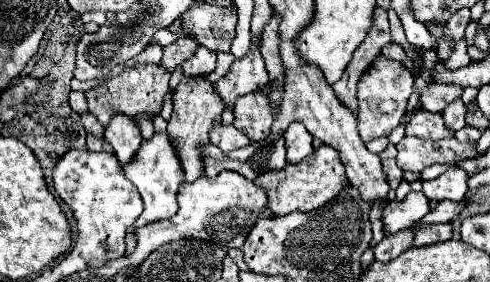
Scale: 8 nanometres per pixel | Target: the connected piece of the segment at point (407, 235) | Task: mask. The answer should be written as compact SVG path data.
M403 229L395 235L385 235L381 243L375 245L375 259L395 259L405 249L413 245L413 229Z

